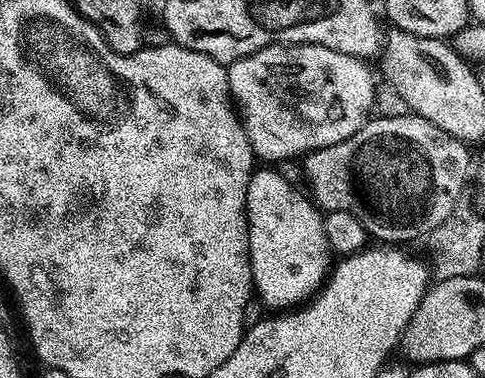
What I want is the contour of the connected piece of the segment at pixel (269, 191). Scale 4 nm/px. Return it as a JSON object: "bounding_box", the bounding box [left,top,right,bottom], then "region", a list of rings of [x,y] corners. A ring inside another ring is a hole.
{"bounding_box":[246,168,332,311],"region":[[[255,168],[246,196],[250,266],[254,293],[271,310],[286,311],[297,307],[322,288],[332,265],[322,218],[313,200],[297,184],[282,178],[277,168]]]}

